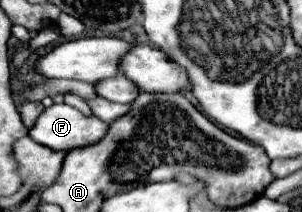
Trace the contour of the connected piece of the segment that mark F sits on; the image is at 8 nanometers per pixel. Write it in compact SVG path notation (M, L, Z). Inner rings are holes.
M67 103L47 107L29 129L29 137L55 151L69 151L99 141L107 131L107 123L97 117L85 117Z

